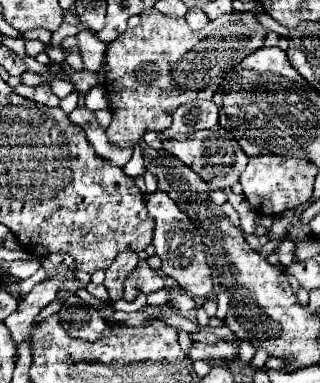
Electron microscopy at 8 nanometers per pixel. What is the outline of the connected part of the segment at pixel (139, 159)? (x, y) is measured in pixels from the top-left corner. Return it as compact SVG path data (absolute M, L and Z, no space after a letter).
M137 144L133 148L133 154L127 164L124 166L123 171L129 177L138 177L139 175L144 175L146 172L146 167L144 164L144 157L142 154L142 148Z

